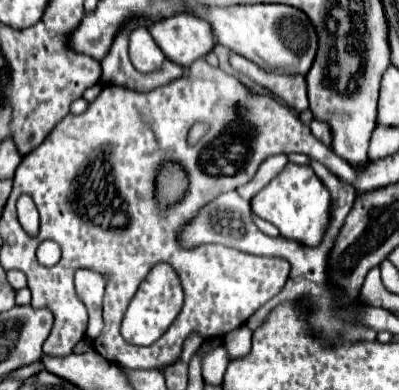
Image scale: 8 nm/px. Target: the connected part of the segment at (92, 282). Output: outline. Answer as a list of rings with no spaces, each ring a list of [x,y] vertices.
[[[81,268],[75,274],[75,290],[81,302],[87,306],[89,312],[89,328],[87,328],[87,338],[96,339],[103,330],[103,316],[101,316],[101,302],[105,294],[105,276],[101,272]]]

